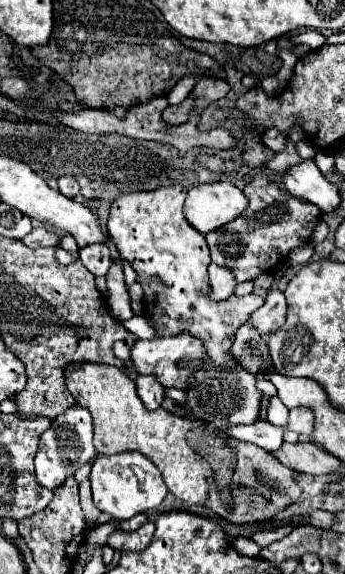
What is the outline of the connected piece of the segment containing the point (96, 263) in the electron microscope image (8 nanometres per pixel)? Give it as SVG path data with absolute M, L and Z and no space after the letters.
M88 245L80 249L80 261L92 275L106 275L112 265L110 249L106 245Z

